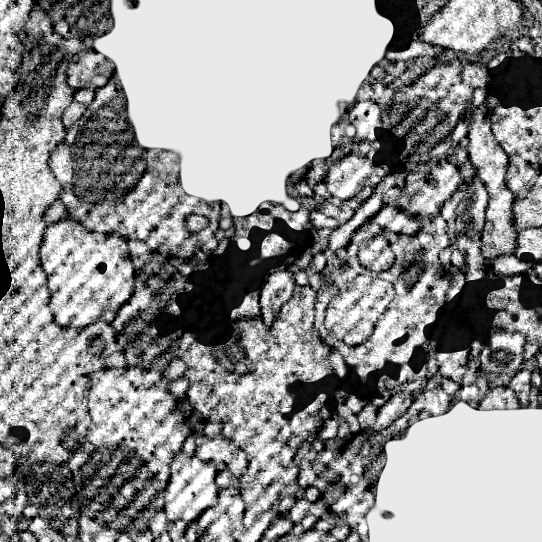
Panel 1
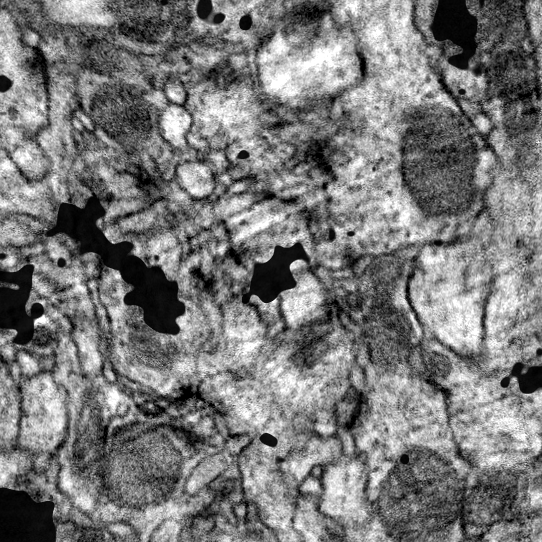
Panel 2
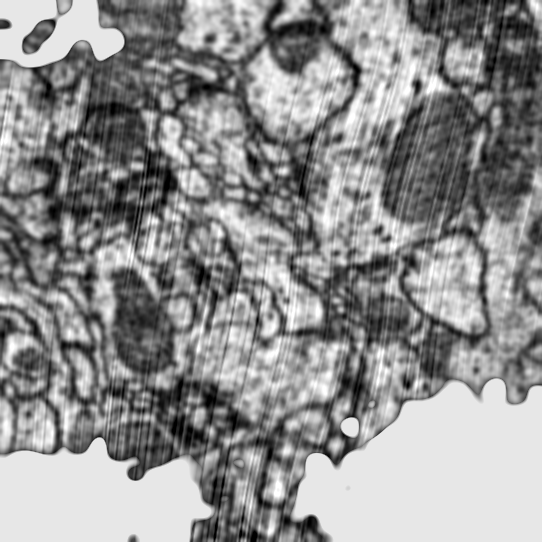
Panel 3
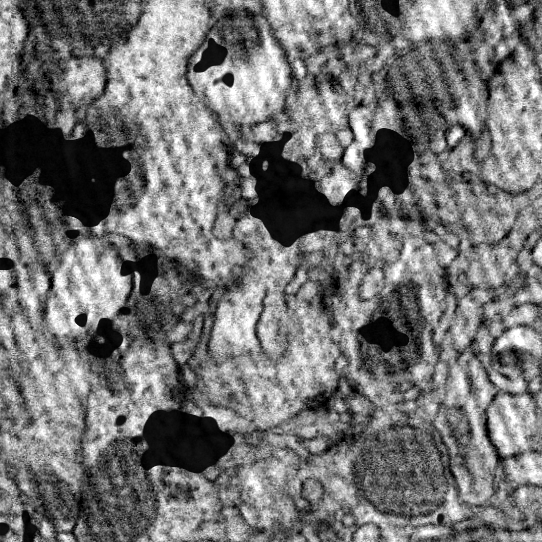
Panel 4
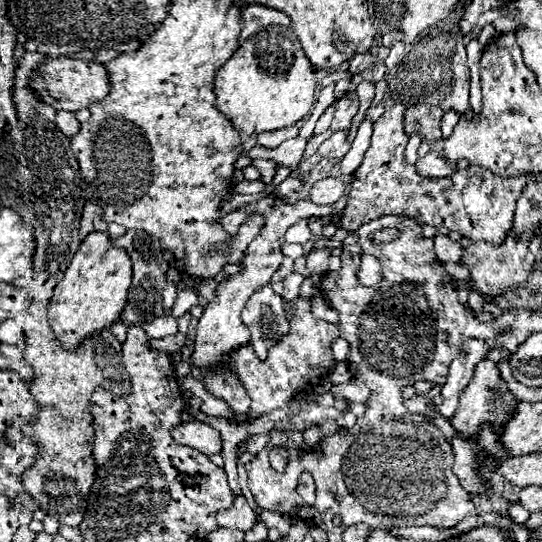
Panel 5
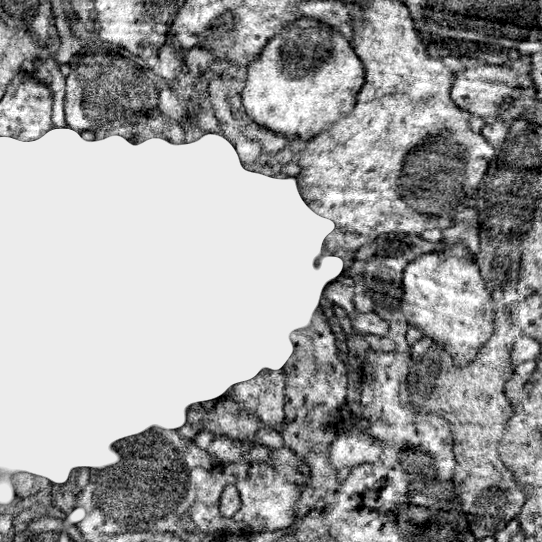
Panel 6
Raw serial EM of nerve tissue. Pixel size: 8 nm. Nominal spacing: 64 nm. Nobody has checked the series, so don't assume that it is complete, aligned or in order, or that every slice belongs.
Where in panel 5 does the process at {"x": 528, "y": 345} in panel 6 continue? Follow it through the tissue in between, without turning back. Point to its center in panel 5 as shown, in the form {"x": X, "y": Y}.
{"x": 10, "y": 332}

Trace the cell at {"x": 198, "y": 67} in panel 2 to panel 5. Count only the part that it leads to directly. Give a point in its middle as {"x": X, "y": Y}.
{"x": 365, "y": 92}

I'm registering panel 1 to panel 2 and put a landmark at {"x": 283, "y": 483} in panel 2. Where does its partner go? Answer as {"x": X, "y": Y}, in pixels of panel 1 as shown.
{"x": 253, "y": 482}

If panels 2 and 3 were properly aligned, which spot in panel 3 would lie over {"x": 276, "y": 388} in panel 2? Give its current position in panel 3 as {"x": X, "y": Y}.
{"x": 271, "y": 379}

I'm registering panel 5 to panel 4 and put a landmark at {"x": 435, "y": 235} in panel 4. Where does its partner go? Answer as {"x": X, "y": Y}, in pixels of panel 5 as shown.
{"x": 434, "y": 228}

